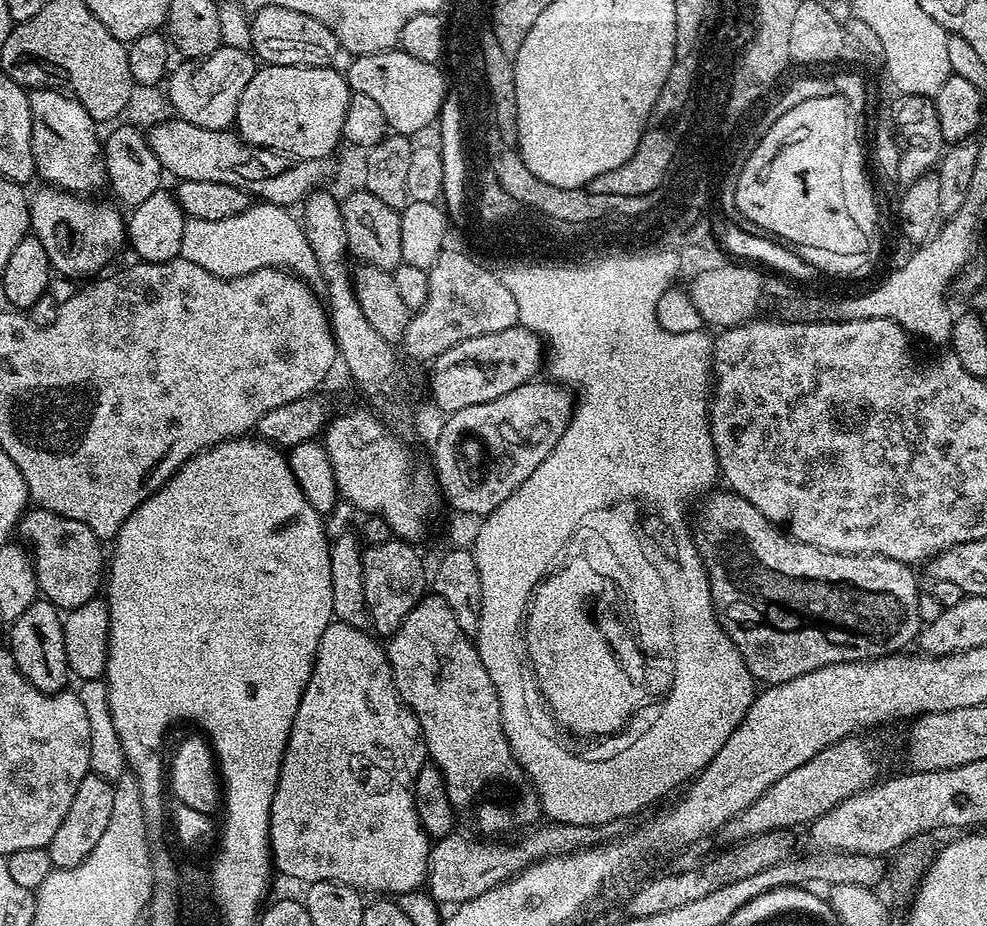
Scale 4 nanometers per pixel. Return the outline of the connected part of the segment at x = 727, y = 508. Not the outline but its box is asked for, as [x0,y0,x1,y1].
[690,490,922,686]

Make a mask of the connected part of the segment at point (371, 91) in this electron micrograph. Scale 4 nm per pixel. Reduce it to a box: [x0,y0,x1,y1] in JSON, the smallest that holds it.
[346,50,446,137]

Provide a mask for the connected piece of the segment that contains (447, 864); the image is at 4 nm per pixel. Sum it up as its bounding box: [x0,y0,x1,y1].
[426,818,630,906]

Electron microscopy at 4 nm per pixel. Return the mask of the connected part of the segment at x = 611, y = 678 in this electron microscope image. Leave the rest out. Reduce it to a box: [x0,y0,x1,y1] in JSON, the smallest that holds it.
[527,563,636,732]

